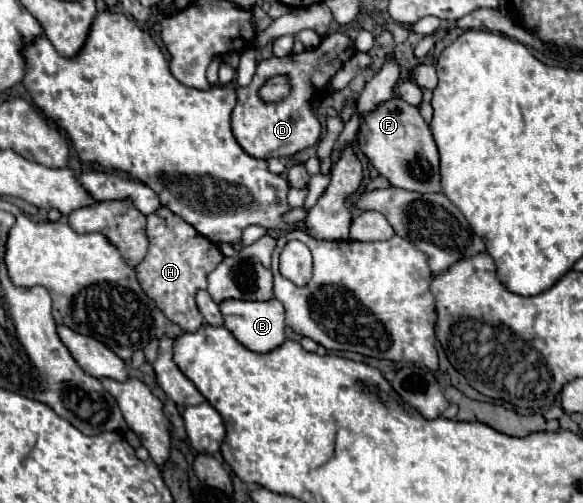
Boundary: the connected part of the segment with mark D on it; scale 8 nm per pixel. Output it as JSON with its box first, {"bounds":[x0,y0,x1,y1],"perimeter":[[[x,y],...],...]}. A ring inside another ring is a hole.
{"bounds":[232,32,354,160],"perimeter":[[[342,32],[330,34],[322,38],[322,44],[314,50],[306,50],[302,54],[286,56],[286,76],[290,82],[290,94],[280,102],[264,102],[258,100],[258,76],[252,78],[248,86],[238,86],[238,102],[232,112],[232,134],[242,150],[254,158],[270,160],[270,158],[288,158],[300,150],[306,150],[320,140],[320,122],[310,106],[316,94],[324,92],[330,78],[342,68],[342,64],[354,54],[354,46],[350,38]]]}

